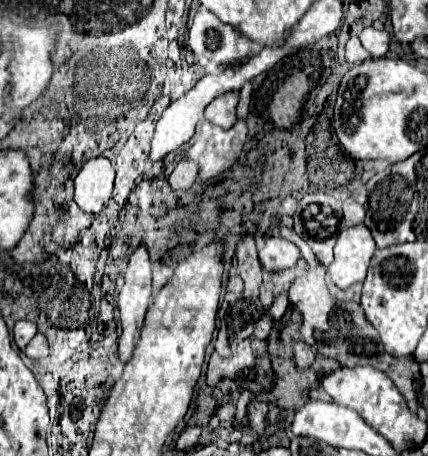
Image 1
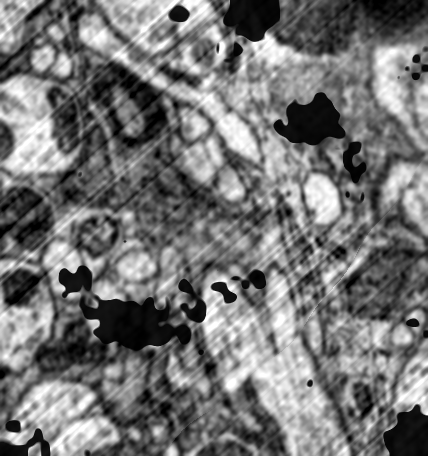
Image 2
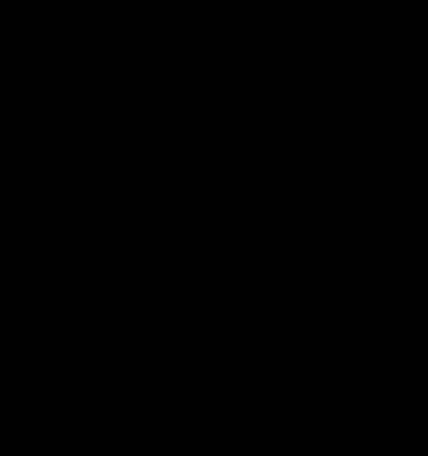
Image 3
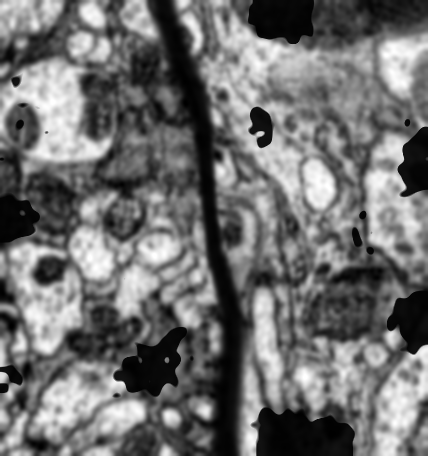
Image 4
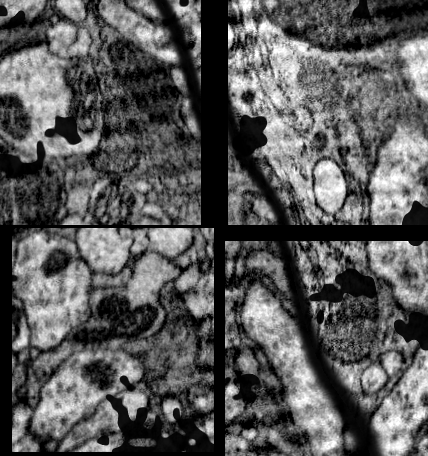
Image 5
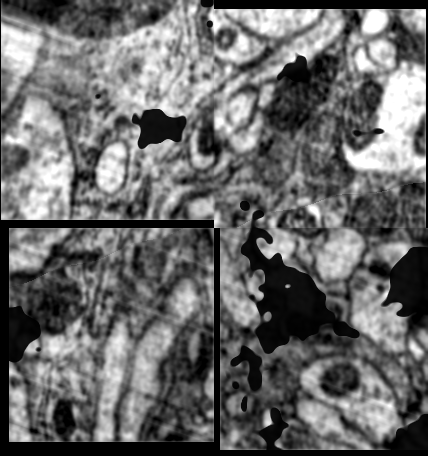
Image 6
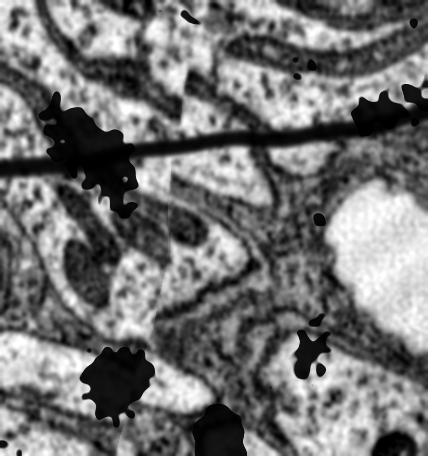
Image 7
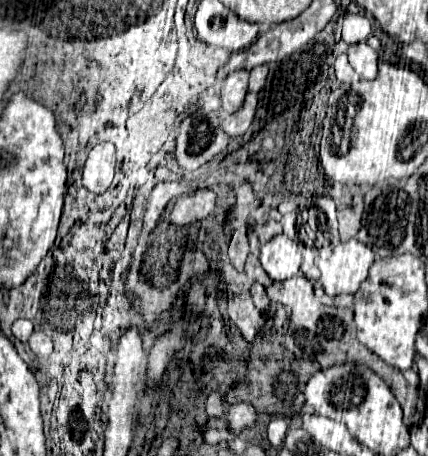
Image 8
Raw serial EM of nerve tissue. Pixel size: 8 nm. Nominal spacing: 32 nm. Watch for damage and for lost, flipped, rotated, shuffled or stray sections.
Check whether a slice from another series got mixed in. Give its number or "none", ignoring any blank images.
7

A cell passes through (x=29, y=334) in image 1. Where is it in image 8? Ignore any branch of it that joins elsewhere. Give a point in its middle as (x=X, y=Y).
(x=22, y=329)

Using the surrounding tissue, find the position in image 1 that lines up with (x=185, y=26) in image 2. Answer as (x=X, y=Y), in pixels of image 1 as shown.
(x=231, y=12)

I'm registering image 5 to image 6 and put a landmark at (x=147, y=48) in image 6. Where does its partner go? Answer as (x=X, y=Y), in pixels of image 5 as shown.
(x=296, y=64)

